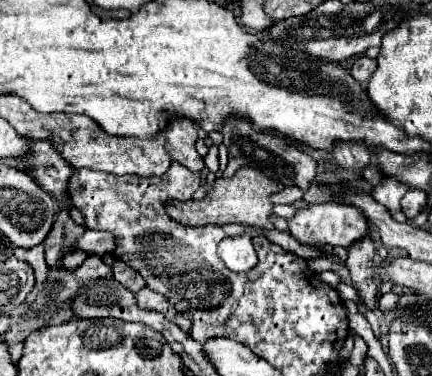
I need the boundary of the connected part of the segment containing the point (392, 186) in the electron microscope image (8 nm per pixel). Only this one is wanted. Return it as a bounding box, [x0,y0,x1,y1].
[373,180,409,222]

